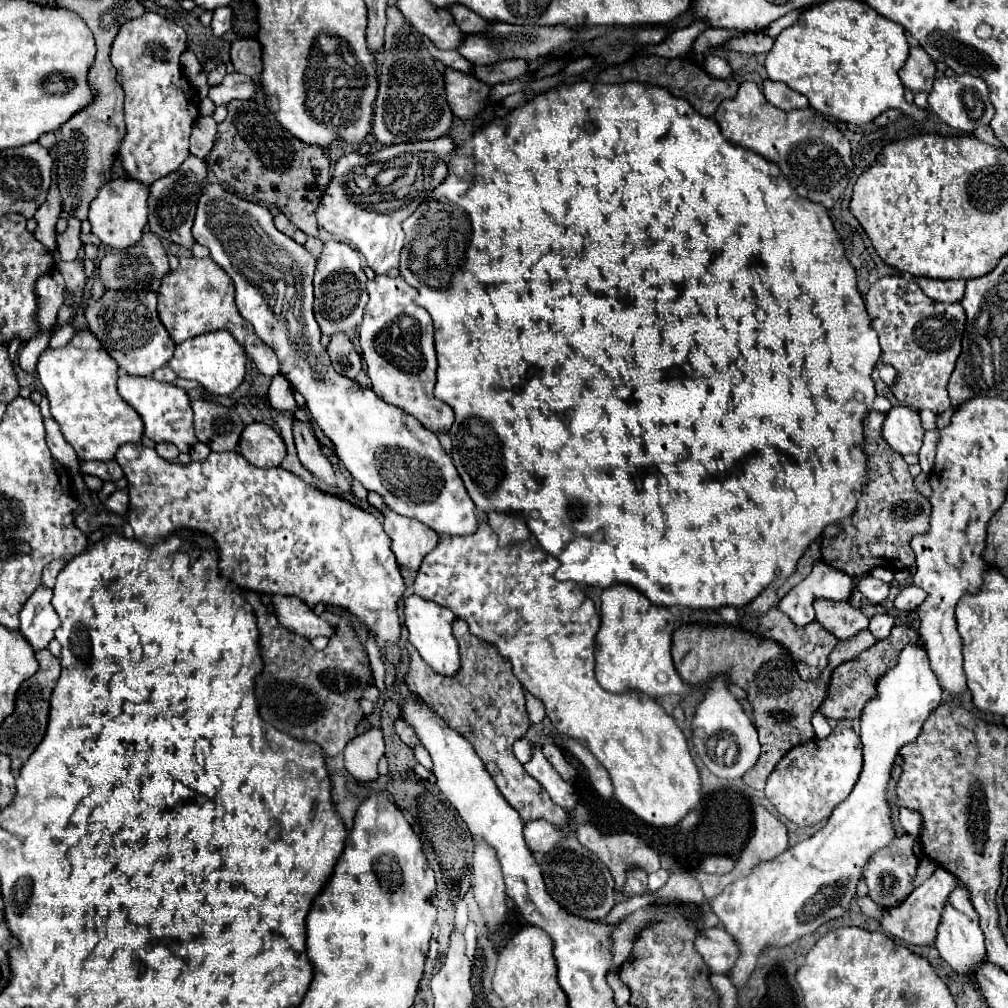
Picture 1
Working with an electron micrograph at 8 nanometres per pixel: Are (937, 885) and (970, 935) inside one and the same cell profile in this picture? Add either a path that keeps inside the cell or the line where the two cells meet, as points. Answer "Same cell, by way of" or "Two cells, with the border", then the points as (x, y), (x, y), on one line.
Two cells, with the border (934, 948), (944, 908), (946, 907), (948, 900), (951, 899), (952, 892), (955, 892), (956, 888), (959, 885)

